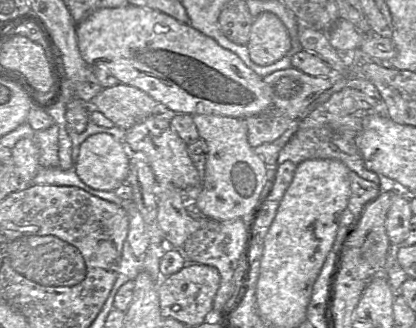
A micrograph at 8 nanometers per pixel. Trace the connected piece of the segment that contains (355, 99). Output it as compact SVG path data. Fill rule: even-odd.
M345 87L335 92L324 103L314 108L298 124L299 130L281 148L278 164L290 161L295 165L310 159L335 159L365 180L379 185L377 173L366 168L355 145L355 137L361 132L363 119L372 114L386 115L386 106L355 87Z

